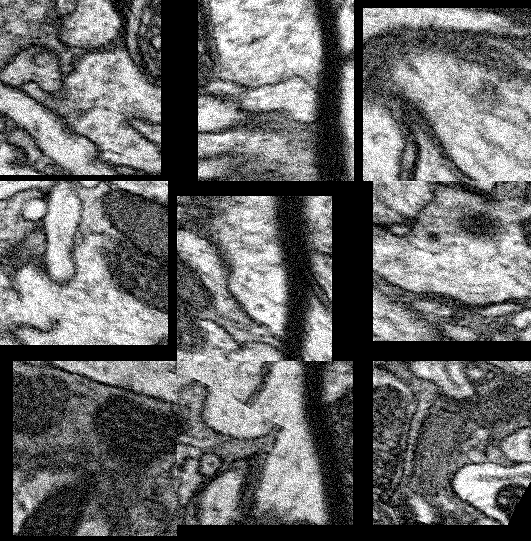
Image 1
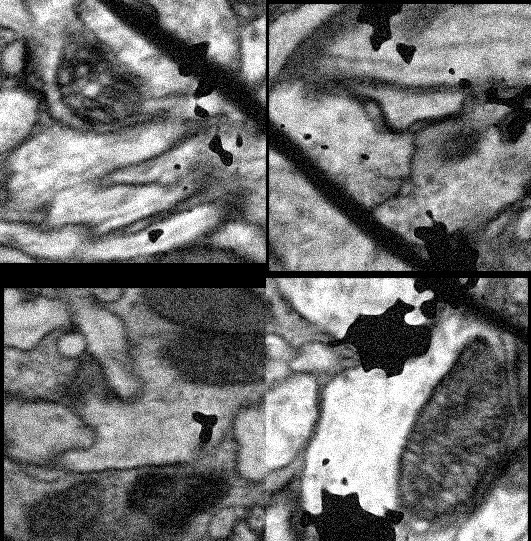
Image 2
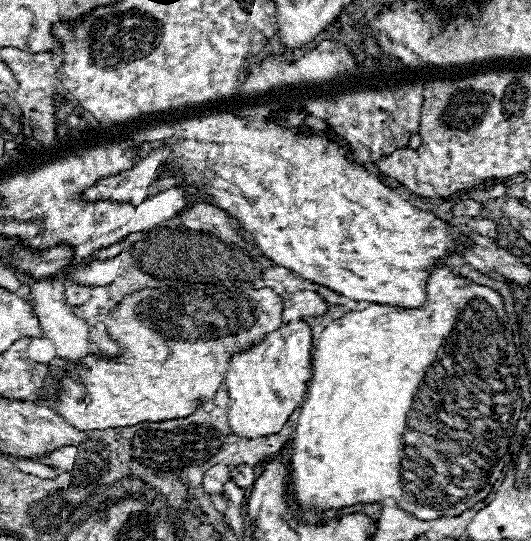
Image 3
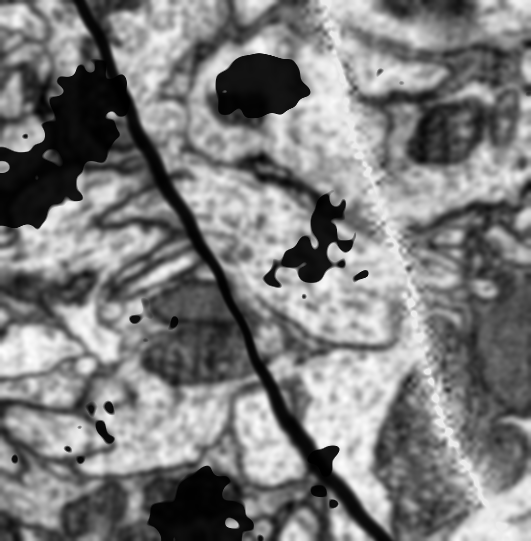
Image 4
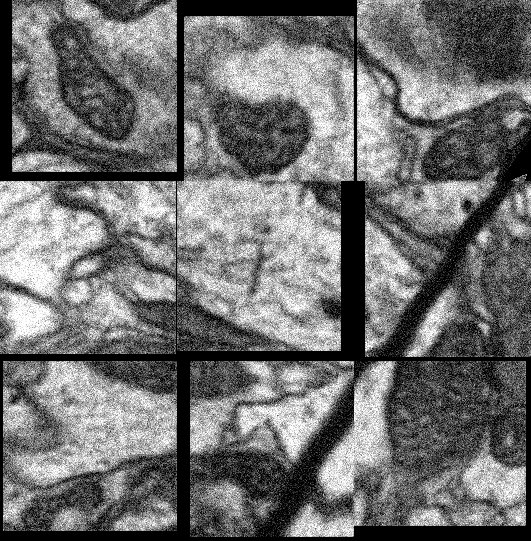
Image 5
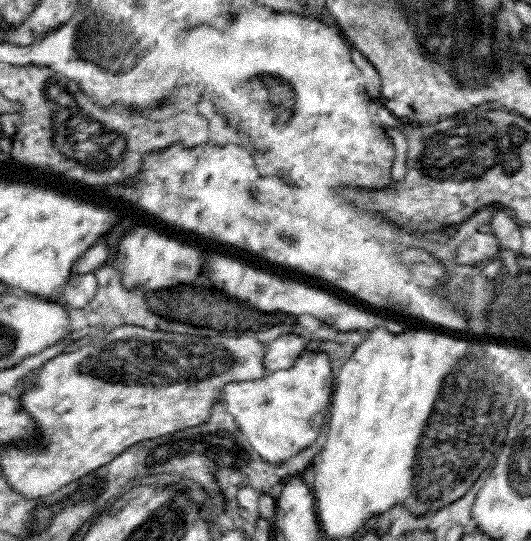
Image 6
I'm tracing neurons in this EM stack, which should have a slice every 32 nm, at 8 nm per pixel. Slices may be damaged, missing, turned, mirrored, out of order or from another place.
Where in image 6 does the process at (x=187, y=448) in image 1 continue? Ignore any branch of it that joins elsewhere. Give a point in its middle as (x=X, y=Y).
(x=247, y=500)

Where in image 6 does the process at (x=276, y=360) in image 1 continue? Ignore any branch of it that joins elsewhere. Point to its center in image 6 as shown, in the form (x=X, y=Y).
(x=282, y=352)

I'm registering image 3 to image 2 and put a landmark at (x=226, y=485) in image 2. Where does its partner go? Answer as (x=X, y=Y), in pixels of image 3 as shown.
(x=219, y=442)

